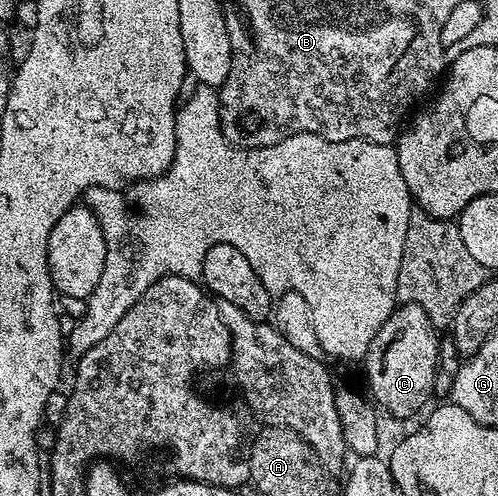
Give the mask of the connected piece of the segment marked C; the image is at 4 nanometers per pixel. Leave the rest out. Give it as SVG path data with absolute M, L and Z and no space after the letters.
M415 303L401 304L394 309L393 314L379 328L375 340L371 340L369 350L365 353L365 378L369 381L372 401L387 413L397 418L409 418L421 409L426 409L425 401L432 399L433 381L435 380L436 360L439 356L439 330L433 326L427 312Z

